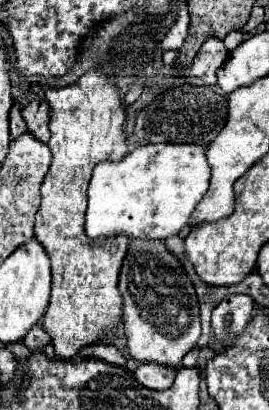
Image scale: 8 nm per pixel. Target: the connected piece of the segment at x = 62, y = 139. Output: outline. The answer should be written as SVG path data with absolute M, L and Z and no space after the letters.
M101 67L89 69L73 85L47 89L45 99L51 107L51 121L49 121L51 139L47 145L53 153L53 159L41 183L41 205L35 215L35 239L39 239L39 243L45 247L51 259L53 285L51 285L51 301L43 315L43 329L51 335L55 355L59 359L71 359L83 345L99 343L99 339L107 329L115 329L121 325L123 299L117 289L117 277L129 247L129 239L117 237L117 239L89 241L85 235L85 211L87 211L87 187L95 165L105 159L121 159L127 155L127 133L125 133L127 117L119 87L113 83L113 77L109 77Z

